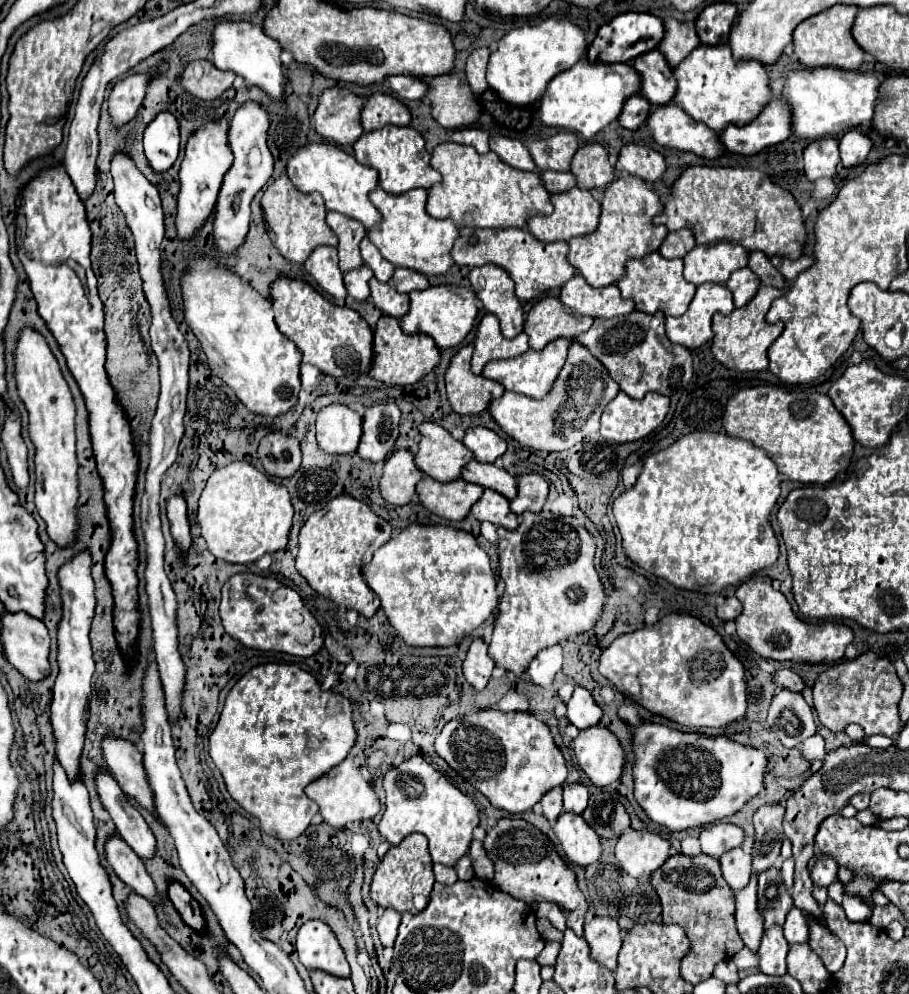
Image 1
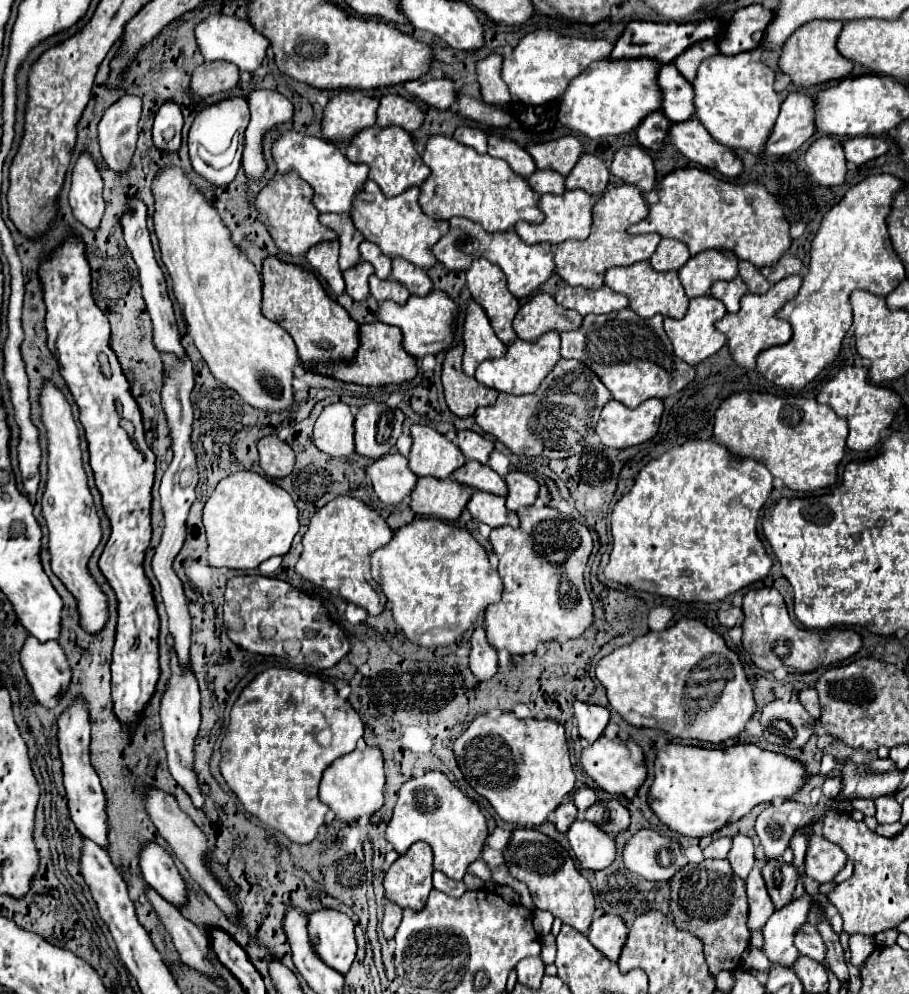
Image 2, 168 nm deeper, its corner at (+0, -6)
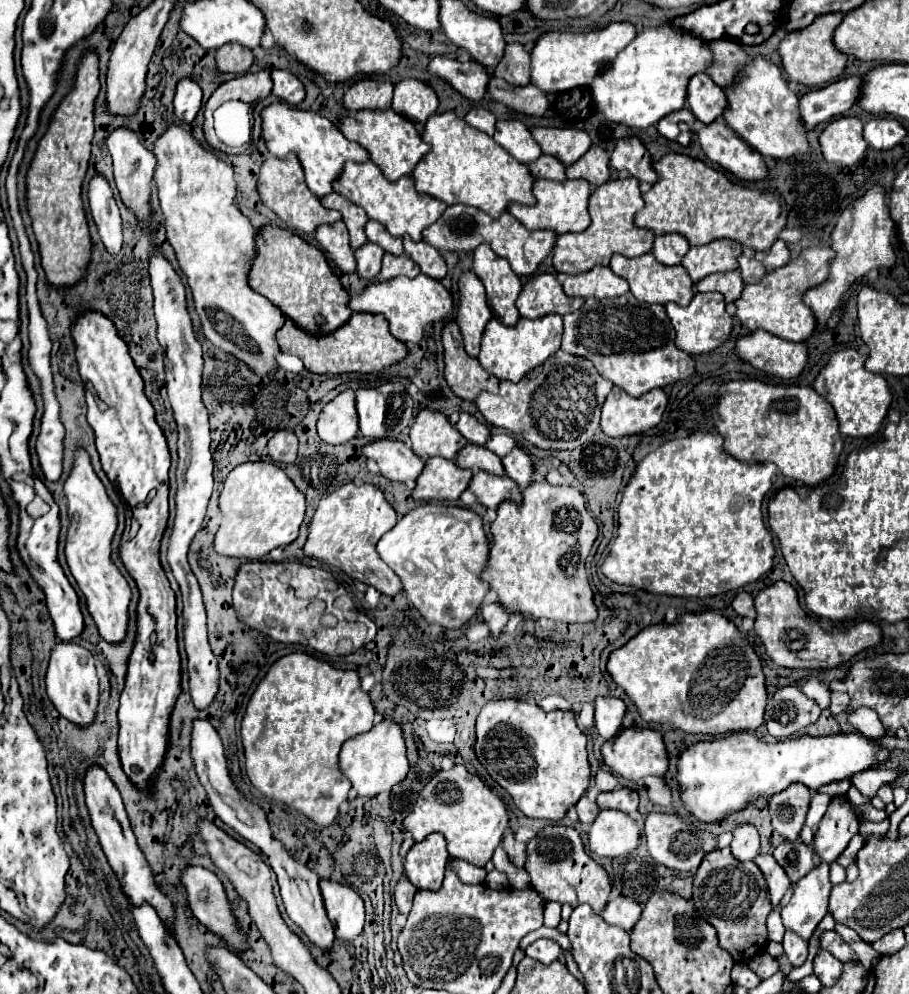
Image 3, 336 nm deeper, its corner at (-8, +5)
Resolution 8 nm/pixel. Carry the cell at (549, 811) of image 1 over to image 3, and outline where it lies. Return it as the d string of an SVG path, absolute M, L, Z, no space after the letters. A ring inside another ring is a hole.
M583 795L583 797L577 801L575 809L577 809L579 821L581 821L583 825L589 825L589 823L593 821L593 817L599 813L599 807L597 807L595 803L591 803L591 801L587 799L587 795Z

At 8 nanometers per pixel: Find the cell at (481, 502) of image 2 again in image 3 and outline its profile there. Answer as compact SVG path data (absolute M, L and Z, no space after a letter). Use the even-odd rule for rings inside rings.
M479 471L473 479L469 489L477 495L477 499L487 507L487 509L497 509L503 501L513 501L513 503L521 503L523 495L517 487L517 483L513 483L507 475L503 477L493 477L491 473Z

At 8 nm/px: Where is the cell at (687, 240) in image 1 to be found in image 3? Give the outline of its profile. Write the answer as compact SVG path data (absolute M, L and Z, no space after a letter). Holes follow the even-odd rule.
M665 233L659 235L653 243L653 255L657 257L659 263L663 265L677 265L689 251L689 241L681 237L679 233Z

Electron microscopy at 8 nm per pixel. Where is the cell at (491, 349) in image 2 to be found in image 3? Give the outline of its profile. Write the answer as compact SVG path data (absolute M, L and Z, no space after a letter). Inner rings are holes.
M463 273L459 279L459 307L457 307L457 325L463 333L465 351L471 357L479 355L481 339L489 319L493 319L491 307L485 297L485 287L475 273Z

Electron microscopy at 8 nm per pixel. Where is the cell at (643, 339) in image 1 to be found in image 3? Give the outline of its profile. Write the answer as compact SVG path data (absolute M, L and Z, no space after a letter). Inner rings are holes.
M631 291L615 299L587 299L583 305L583 313L581 309L569 313L563 317L563 321L565 321L565 333L563 333L561 349L565 353L581 355L593 361L593 365L603 377L607 377L613 385L627 391L631 397L641 397L655 387L665 387L683 381L691 377L695 371L693 357L675 345L675 329L665 313L665 307L641 303L633 297Z

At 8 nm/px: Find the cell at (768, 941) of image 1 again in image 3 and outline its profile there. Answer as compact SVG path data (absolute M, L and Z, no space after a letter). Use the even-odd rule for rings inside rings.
M821 863L813 871L807 873L799 883L795 883L793 897L789 905L781 909L785 929L797 933L801 939L809 941L817 923L827 913L829 901L829 865Z

